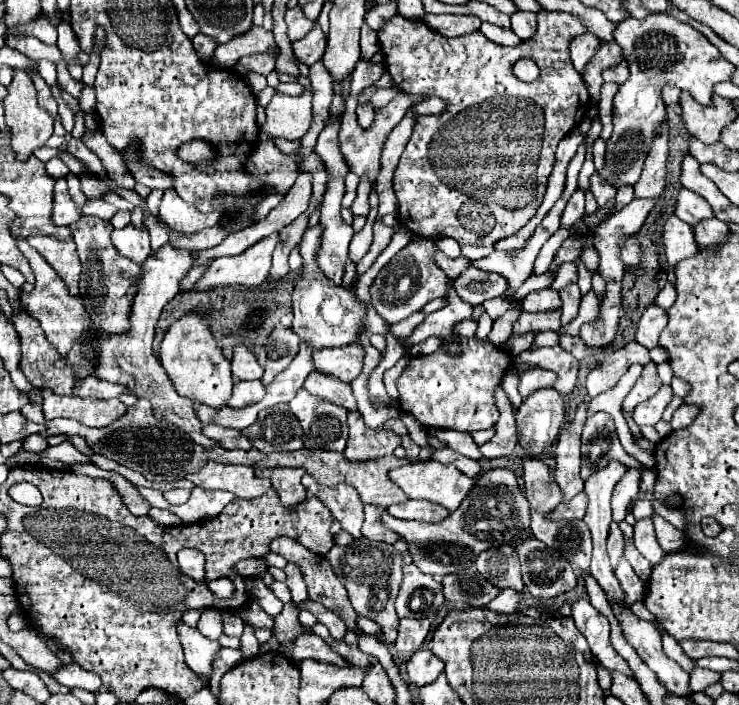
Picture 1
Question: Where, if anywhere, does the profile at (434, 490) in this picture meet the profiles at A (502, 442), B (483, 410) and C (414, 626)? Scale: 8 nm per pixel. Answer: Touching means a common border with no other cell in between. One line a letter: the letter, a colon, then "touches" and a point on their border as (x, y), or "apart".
A: apart
B: apart
C: apart

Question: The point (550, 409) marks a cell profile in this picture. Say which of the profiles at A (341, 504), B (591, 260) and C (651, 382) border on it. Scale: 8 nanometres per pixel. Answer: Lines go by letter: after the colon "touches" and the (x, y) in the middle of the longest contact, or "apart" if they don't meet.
A: apart
B: apart
C: apart

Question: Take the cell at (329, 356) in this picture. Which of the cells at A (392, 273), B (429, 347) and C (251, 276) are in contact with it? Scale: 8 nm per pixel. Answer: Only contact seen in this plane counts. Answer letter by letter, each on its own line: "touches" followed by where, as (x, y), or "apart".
A: apart
B: apart
C: apart

